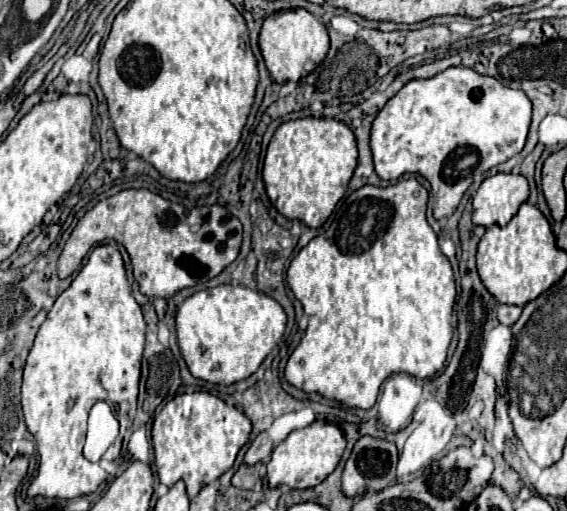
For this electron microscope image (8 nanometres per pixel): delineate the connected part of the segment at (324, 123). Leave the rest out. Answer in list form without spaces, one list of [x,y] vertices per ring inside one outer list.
[[[298,118],[280,124],[274,132],[262,178],[270,202],[282,216],[320,228],[344,196],[356,164],[356,136],[344,122],[334,118]]]

